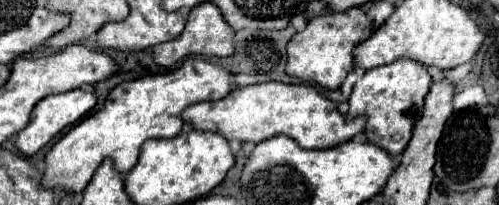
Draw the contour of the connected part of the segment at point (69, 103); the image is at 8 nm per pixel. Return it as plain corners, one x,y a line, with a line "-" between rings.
70,90
70,92
64,92
64,94
54,94
54,96
46,96
44,100
40,100
32,114
30,114
30,122
24,130
20,130
16,134
16,148
24,154
24,156
34,156
40,148
44,148
52,138
56,138
66,126
70,124
76,124
82,116
86,116
92,108
96,106
96,96
88,90

